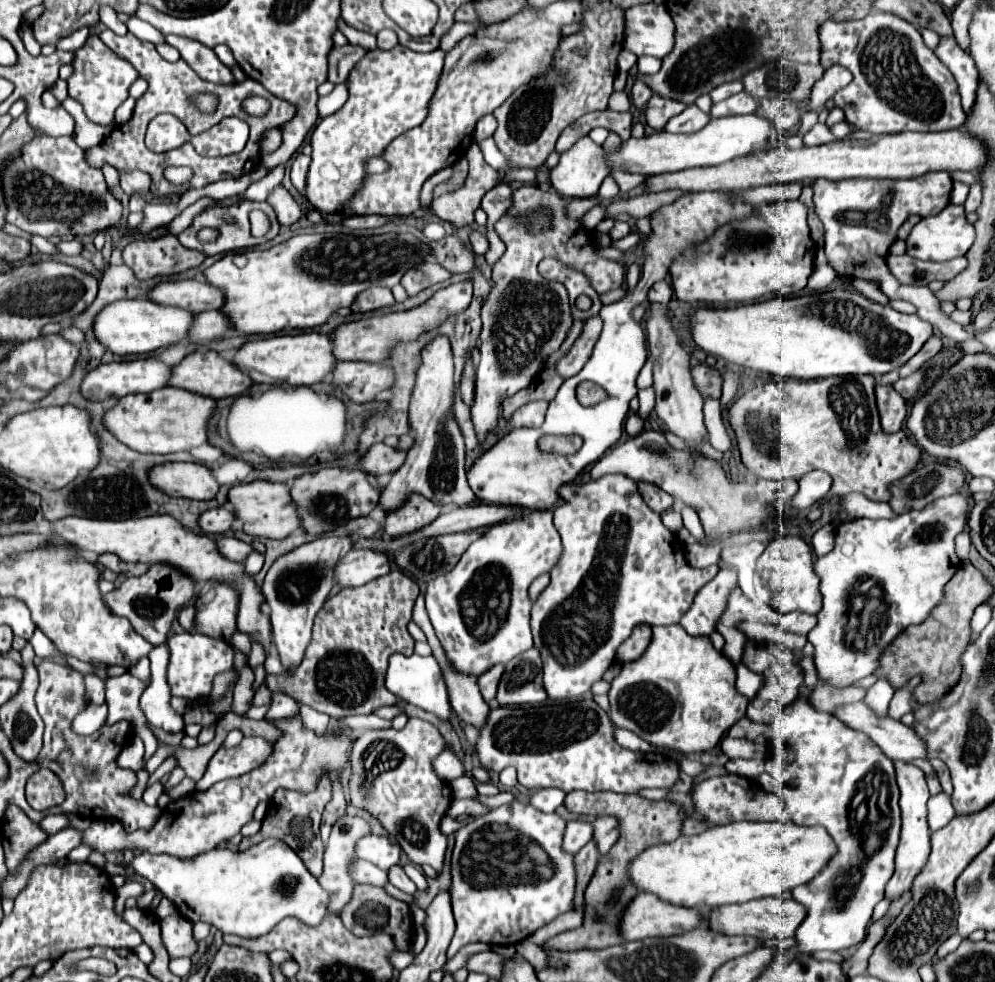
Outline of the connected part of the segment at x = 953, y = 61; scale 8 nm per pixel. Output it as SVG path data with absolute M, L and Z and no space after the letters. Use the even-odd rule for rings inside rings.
M941 38L935 54L951 70L951 74L955 76L955 80L959 84L963 110L969 114L973 110L973 106L975 106L977 88L979 88L973 58L965 50L961 50L953 38Z

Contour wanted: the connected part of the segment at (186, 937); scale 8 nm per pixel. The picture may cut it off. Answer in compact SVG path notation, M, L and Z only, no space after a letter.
M167 916L161 920L163 942L171 958L191 958L197 952L197 940L193 938L193 924L181 916Z

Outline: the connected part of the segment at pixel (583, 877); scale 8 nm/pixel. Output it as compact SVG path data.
M591 840L587 846L583 846L577 854L575 854L575 862L577 862L577 880L581 882L581 894L577 894L577 902L575 902L575 908L581 908L581 902L583 902L583 892L585 892L585 886L589 884L595 868L597 868L597 862L599 862L599 850L597 850L597 844L595 840Z

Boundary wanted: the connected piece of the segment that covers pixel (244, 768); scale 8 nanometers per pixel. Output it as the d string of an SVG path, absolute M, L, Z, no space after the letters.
M247 736L233 748L221 746L211 758L203 778L195 784L195 790L207 790L223 778L237 778L245 772L251 772L253 768L259 768L265 758L271 756L271 752L273 742L259 736Z

